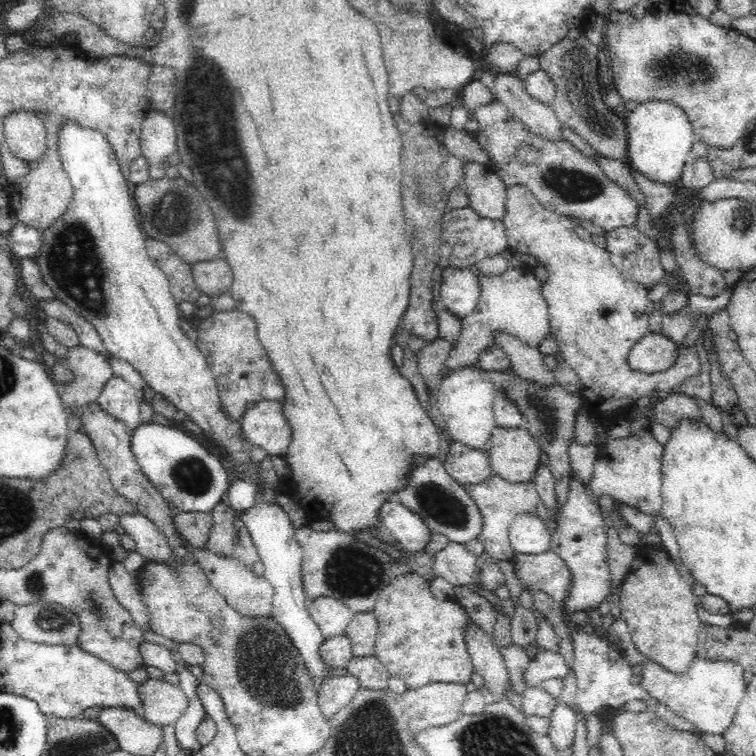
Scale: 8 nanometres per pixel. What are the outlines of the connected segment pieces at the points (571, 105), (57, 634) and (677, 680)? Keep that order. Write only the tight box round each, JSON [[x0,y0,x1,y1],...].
[[540,28,628,160],[12,602,78,648],[636,658,746,734]]

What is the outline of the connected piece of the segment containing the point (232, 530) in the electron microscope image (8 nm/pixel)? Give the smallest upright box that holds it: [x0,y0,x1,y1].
[202,502,236,556]

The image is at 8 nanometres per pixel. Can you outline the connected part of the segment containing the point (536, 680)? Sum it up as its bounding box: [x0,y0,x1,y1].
[526,650,570,688]

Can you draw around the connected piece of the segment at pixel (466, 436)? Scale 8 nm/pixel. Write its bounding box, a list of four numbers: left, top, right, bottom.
[436,366,498,450]

